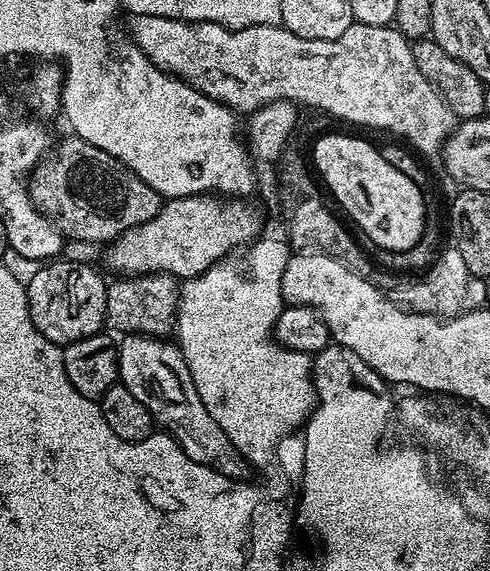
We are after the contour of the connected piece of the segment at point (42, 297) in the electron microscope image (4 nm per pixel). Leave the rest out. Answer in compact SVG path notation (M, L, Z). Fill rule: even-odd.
M66 258L39 266L42 268L24 283L32 325L40 334L48 337L48 341L59 345L99 334L106 321L107 280L102 280L88 264L73 263Z

